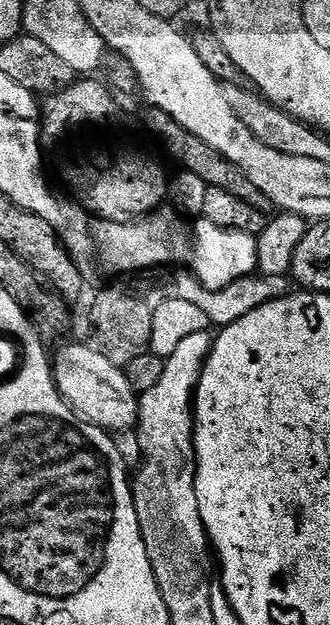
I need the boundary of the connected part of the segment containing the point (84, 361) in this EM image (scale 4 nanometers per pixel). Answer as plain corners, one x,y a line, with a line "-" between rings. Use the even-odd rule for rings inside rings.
67,343
53,355
53,374
61,397
82,423
108,433
129,431
139,421
139,395
129,385
127,372
113,365
94,345

